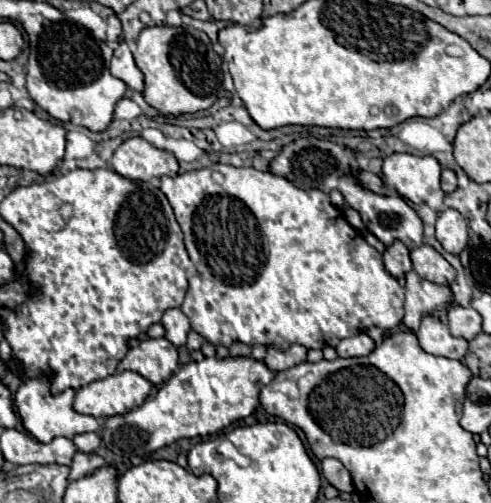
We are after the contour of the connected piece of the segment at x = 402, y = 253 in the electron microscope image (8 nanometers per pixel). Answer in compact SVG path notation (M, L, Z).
M393 241L385 251L383 251L383 265L393 277L403 277L407 271L411 271L411 259L409 259L409 249L401 241Z

